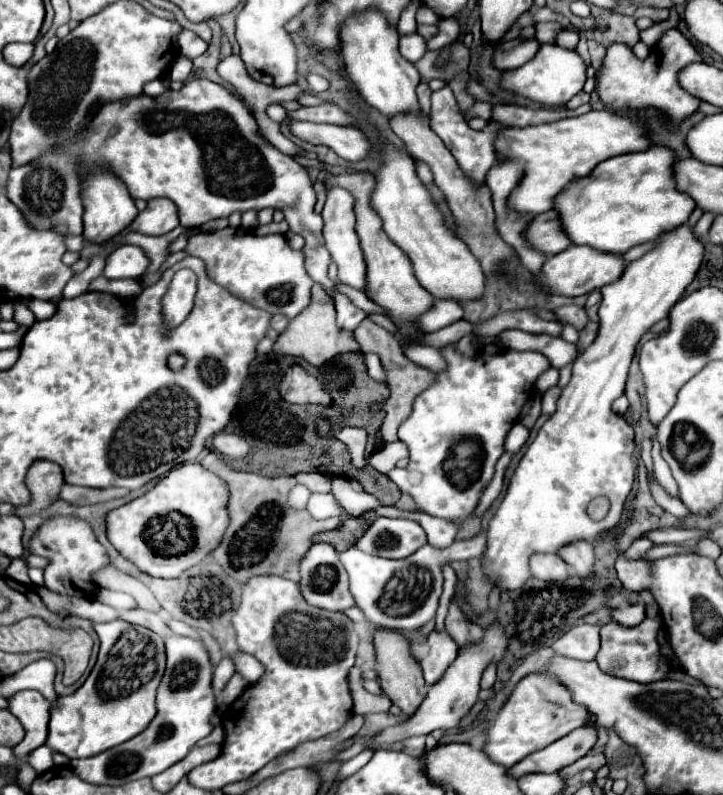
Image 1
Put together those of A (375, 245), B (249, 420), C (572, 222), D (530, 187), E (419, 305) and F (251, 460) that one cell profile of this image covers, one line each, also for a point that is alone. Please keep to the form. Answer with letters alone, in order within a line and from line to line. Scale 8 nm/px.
A E
B F
C
D

